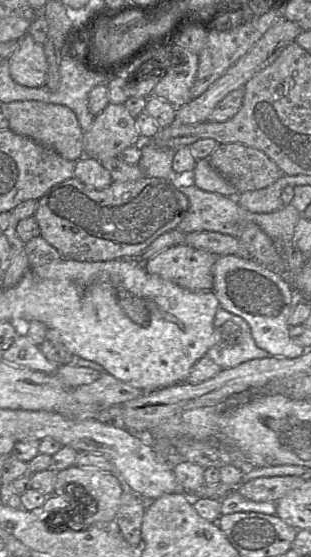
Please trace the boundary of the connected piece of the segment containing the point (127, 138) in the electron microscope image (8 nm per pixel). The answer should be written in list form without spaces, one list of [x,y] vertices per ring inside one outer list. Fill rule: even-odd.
[[[109,103],[84,133],[84,156],[99,161],[114,158],[127,147],[140,145],[142,141],[136,118],[125,105]]]

